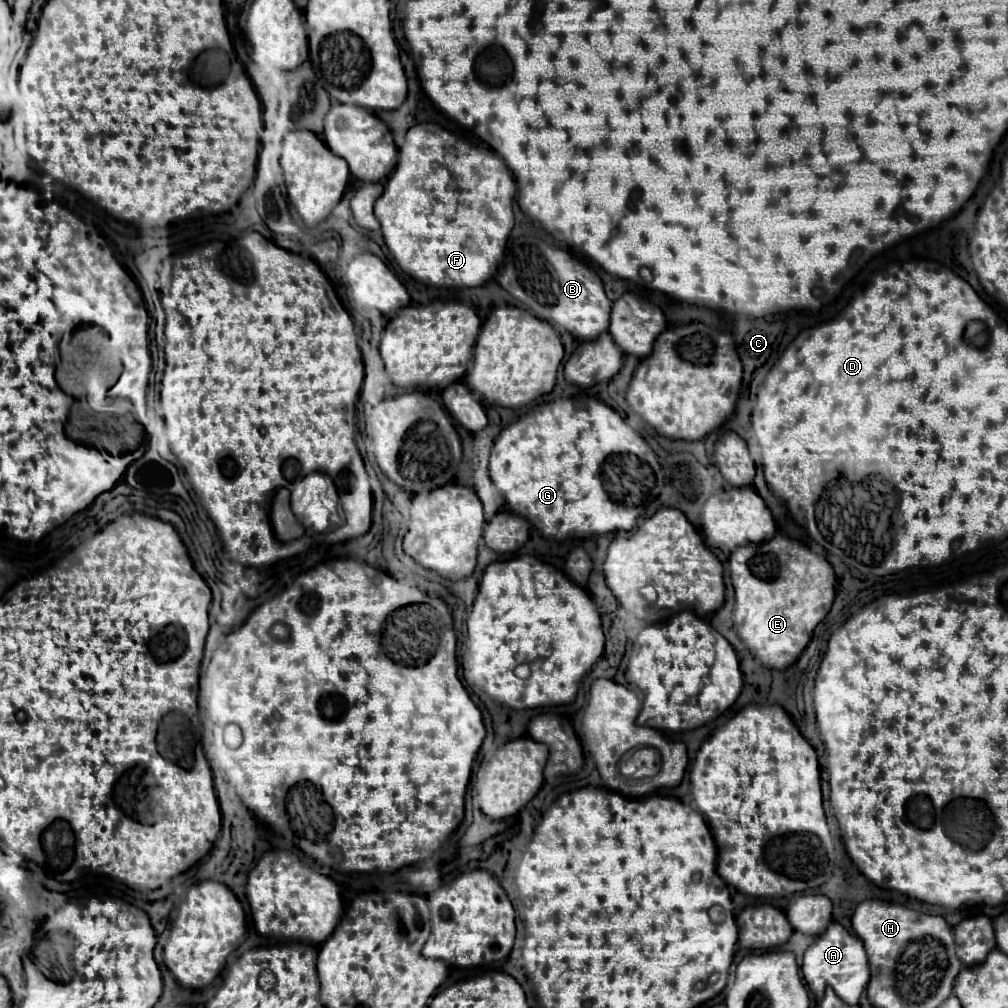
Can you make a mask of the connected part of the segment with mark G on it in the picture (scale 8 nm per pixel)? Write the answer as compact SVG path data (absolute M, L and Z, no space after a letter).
M564 397L552 403L539 405L512 425L504 427L494 441L488 469L492 483L504 495L510 509L528 519L544 537L562 539L572 536L581 539L589 537L589 533L610 533L618 529L630 531L640 515L636 507L626 507L626 505L642 505L640 497L636 499L626 497L626 489L614 485L612 479L610 479L610 491L604 491L602 487L600 467L604 465L602 461L612 453L634 453L638 459L646 461L652 467L656 477L662 477L662 467L658 465L658 459L650 449L650 445L638 433L634 433L612 407L608 407L600 399Z

